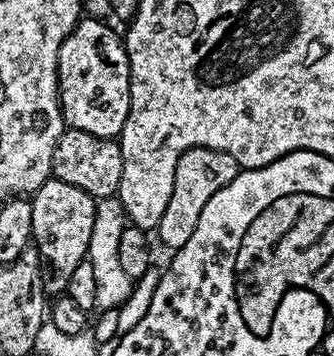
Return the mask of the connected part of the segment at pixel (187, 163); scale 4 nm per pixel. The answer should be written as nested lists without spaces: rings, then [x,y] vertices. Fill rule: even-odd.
[[[198,146],[180,156],[177,160],[177,172],[173,172],[173,193],[169,195],[169,204],[165,204],[165,212],[157,227],[157,235],[168,246],[168,251],[181,249],[189,236],[193,236],[193,228],[197,228],[197,220],[205,204],[209,204],[210,198],[221,192],[221,188],[225,188],[229,180],[236,178],[240,169],[237,160],[233,160],[233,156],[222,150],[206,150]]]

